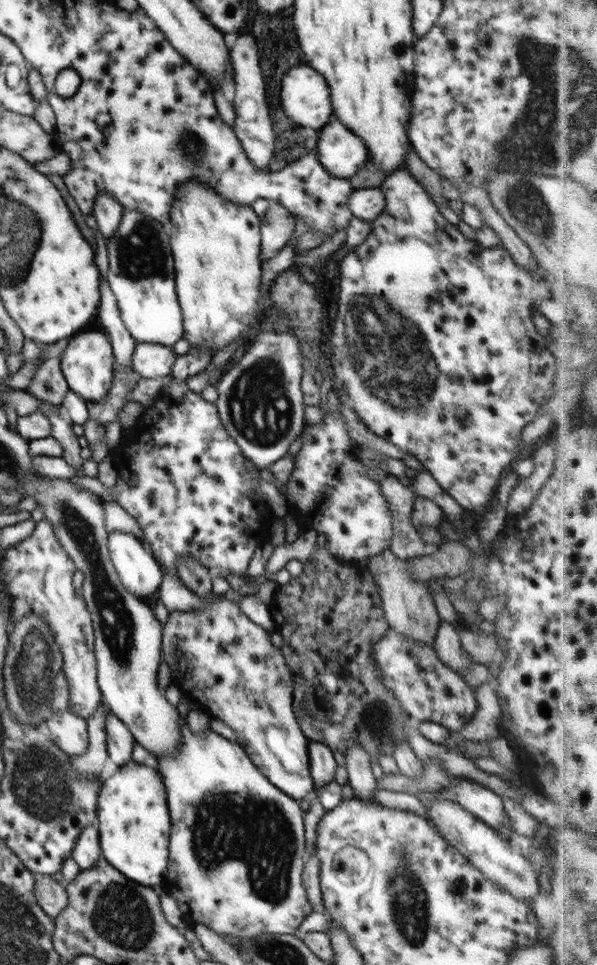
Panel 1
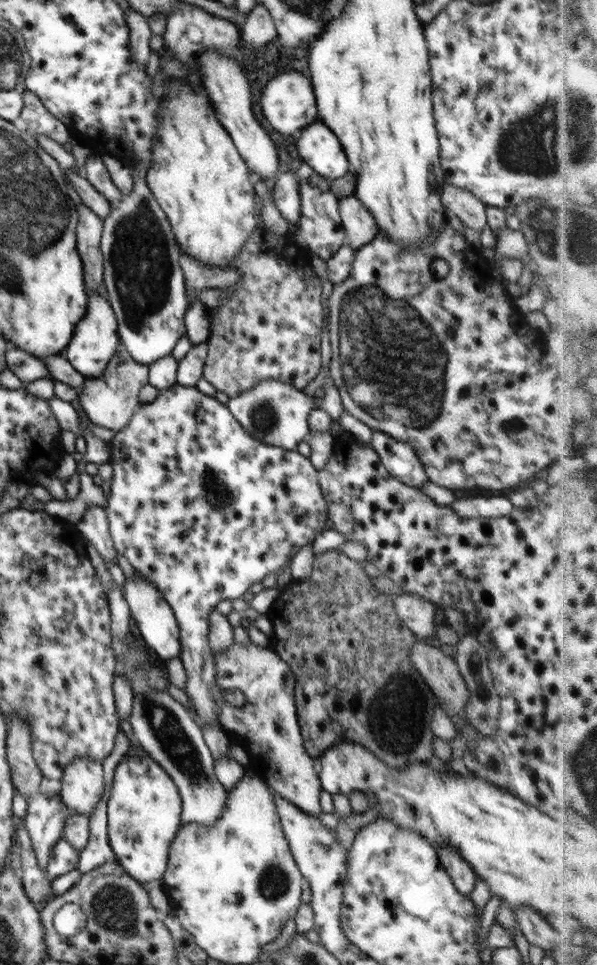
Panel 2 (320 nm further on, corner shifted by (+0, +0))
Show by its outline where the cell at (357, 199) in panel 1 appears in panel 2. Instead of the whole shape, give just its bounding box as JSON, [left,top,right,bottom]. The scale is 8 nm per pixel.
[339,195,380,250]

